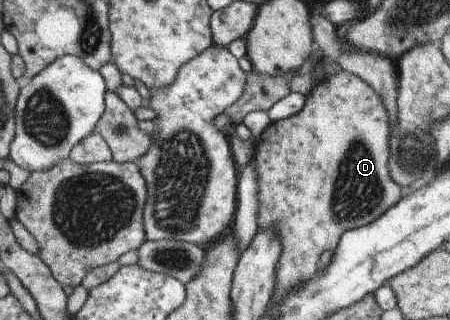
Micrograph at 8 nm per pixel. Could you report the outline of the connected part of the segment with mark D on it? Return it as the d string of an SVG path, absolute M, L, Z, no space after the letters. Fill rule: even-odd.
M339 69L335 75L327 75L322 81L317 82L315 86L305 96L305 102L301 111L287 117L285 120L271 122L263 133L257 138L254 151L255 157L253 157L253 169L255 169L255 177L257 177L257 227L259 229L265 229L265 227L277 227L277 233L279 233L279 241L281 241L281 253L279 253L279 261L275 265L275 287L272 293L271 303L279 301L281 297L285 297L291 289L299 287L301 283L305 283L309 277L315 277L315 271L317 267L317 260L322 251L333 250L337 247L337 241L341 237L341 233L345 233L347 229L355 229L355 227L363 227L371 221L375 221L385 209L389 209L391 205L395 205L399 199L401 199L401 189L399 185L395 185L391 179L389 179L389 169L387 167L387 157L389 157L388 151L388 123L389 117L387 117L387 111L383 107L383 99L373 91L373 87L369 87L365 81L361 81L357 75L348 73L343 69Z

